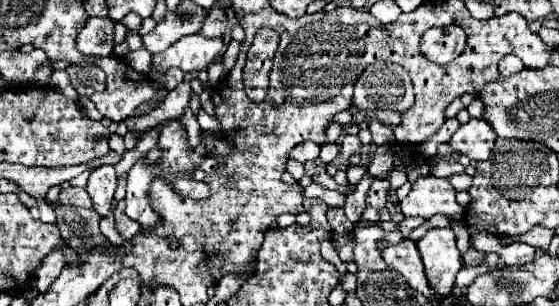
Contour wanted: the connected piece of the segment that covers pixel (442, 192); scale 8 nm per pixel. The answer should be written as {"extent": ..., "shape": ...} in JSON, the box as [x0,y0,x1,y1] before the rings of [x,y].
{"extent":[400,175,464,221],"shape":[[[434,175],[420,177],[406,199],[400,201],[402,213],[406,217],[418,215],[430,219],[432,215],[446,215],[452,221],[464,221],[464,207],[456,201],[456,189],[448,179],[438,179]]]}

